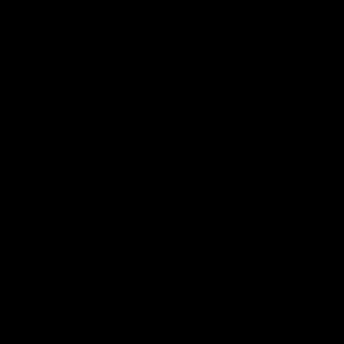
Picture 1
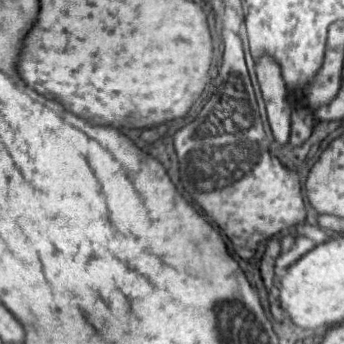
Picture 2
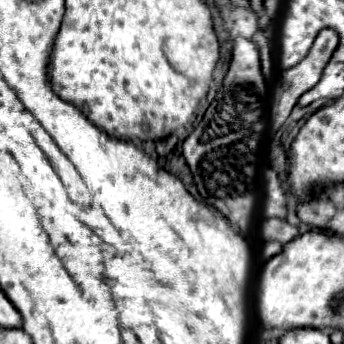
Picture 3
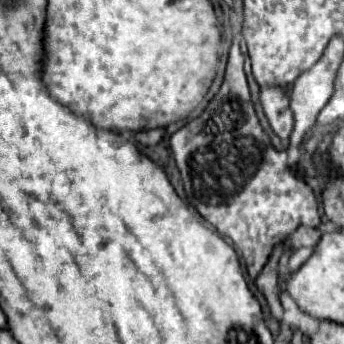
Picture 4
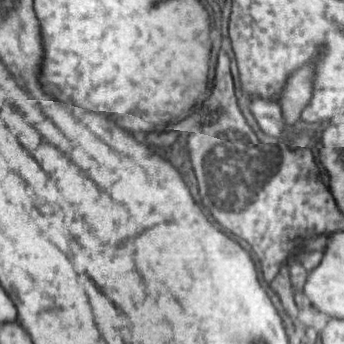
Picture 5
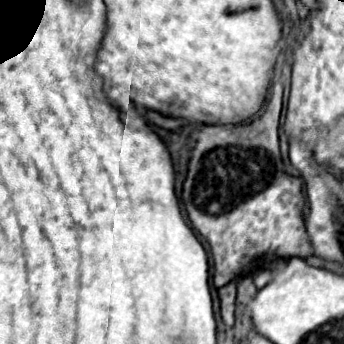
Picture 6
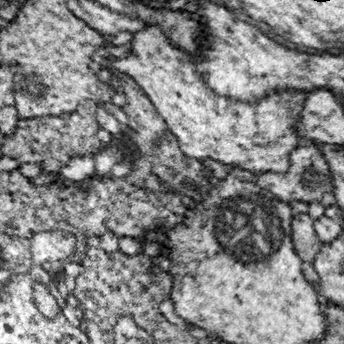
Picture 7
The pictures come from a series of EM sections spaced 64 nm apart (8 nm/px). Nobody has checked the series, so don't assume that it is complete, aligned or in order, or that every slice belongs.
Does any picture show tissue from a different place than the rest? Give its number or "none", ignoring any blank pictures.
7

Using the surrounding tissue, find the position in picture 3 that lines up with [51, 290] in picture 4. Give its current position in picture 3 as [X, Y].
[65, 284]

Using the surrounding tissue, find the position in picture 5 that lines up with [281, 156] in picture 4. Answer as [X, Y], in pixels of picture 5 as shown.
[295, 157]

